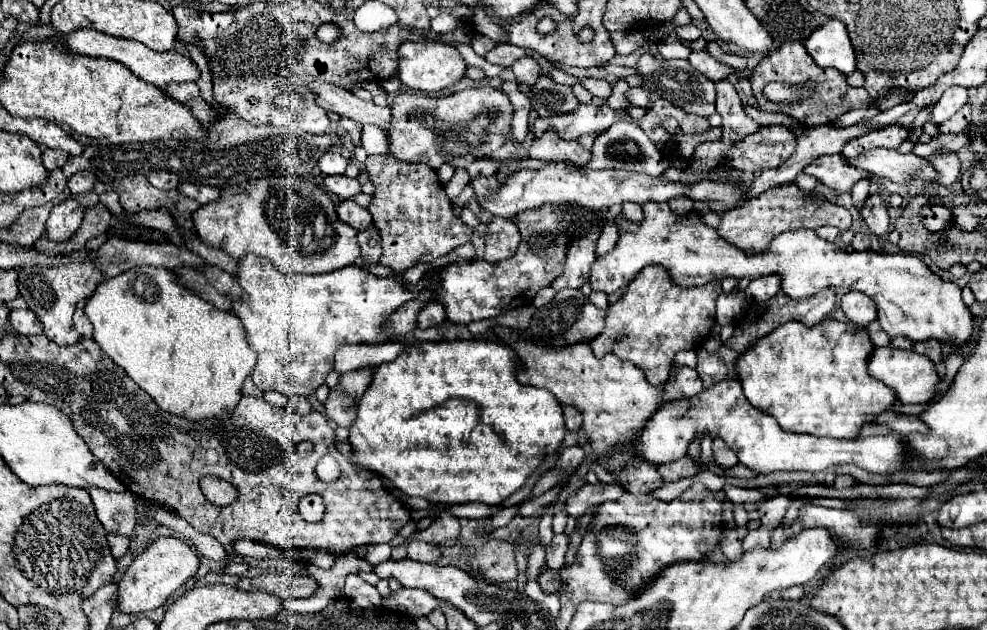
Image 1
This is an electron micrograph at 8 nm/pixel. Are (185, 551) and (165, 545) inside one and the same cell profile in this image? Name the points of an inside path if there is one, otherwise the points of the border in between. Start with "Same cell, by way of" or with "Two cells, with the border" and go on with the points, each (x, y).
Same cell, by way of (175, 548)

